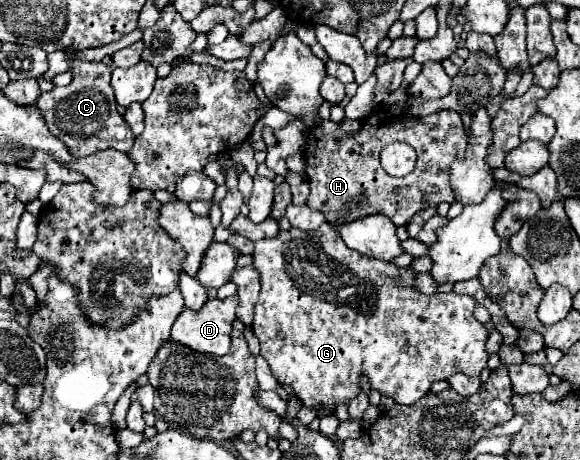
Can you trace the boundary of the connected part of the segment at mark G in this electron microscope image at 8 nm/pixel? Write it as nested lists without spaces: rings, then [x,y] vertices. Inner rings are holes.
[[[324,223],[320,225],[320,229],[308,233],[308,231],[300,231],[290,227],[288,231],[280,231],[276,237],[270,239],[262,239],[254,243],[254,267],[260,273],[260,297],[258,303],[254,307],[254,321],[252,321],[252,331],[260,341],[260,355],[268,361],[272,375],[276,377],[276,381],[280,385],[292,387],[296,397],[302,401],[302,405],[306,407],[328,407],[328,409],[336,409],[336,405],[340,403],[350,403],[352,397],[356,397],[356,393],[360,393],[360,373],[366,373],[370,379],[372,389],[378,389],[382,395],[392,397],[396,403],[402,405],[412,405],[414,401],[418,401],[420,397],[424,397],[430,391],[430,385],[434,381],[442,381],[448,379],[452,373],[464,373],[468,377],[478,377],[480,371],[486,367],[488,361],[488,353],[486,353],[486,339],[488,333],[484,329],[484,325],[480,321],[476,321],[472,317],[472,311],[476,307],[476,301],[472,301],[472,297],[460,297],[456,293],[438,293],[438,295],[420,295],[414,289],[414,277],[416,273],[412,273],[412,269],[406,267],[396,267],[394,263],[384,263],[384,261],[376,261],[370,257],[364,257],[352,249],[348,249],[344,245],[344,241],[340,241],[340,235],[336,235],[336,231]]]

